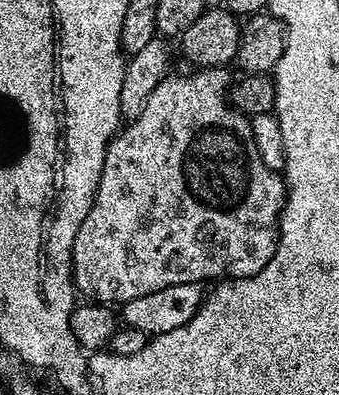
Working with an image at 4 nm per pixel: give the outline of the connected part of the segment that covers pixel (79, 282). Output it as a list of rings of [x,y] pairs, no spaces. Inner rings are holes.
[[[219,67],[193,70],[190,76],[166,75],[165,79],[159,82],[159,86],[155,86],[155,90],[151,90],[151,98],[147,98],[147,106],[143,106],[143,110],[139,110],[139,118],[128,121],[110,140],[97,193],[91,202],[91,210],[87,210],[87,218],[83,218],[83,226],[79,226],[79,230],[73,233],[75,240],[73,287],[80,295],[81,292],[85,295],[82,297],[86,301],[106,306],[120,306],[131,298],[143,298],[143,294],[163,290],[163,286],[201,284],[206,282],[205,280],[214,279],[213,281],[216,281],[221,277],[254,276],[259,274],[259,270],[263,270],[263,266],[267,266],[267,262],[271,262],[277,249],[279,221],[281,211],[285,208],[287,189],[282,173],[269,169],[261,161],[255,138],[252,136],[250,117],[227,102],[231,80],[225,77],[225,72],[224,67]]]

